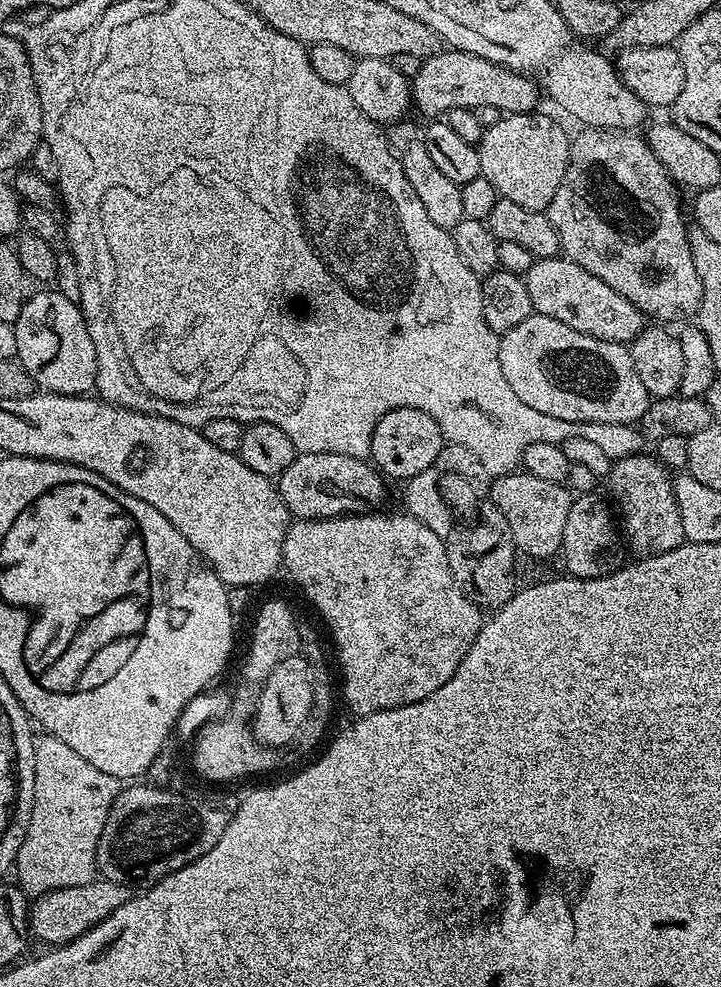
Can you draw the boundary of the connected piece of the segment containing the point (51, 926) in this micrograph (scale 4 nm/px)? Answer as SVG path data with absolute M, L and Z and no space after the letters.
M97 878L82 886L66 886L62 890L43 892L31 901L28 909L28 931L37 936L44 946L63 946L77 940L83 932L90 931L94 925L100 924L118 906L122 906L130 898L128 884L119 884L113 880Z

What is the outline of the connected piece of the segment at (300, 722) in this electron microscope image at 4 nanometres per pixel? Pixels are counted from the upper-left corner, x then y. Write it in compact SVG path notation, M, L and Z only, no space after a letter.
M300 654L286 658L286 662L280 662L278 666L274 666L270 678L264 683L264 689L260 691L259 697L254 704L254 707L256 707L256 721L251 721L250 724L252 736L261 746L265 748L281 748L284 745L291 744L296 737L299 737L311 708L309 674L310 666Z

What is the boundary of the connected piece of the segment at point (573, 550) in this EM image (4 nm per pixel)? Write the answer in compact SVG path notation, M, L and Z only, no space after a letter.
M595 493L577 495L573 499L570 514L566 518L566 527L563 530L563 546L560 554L561 557L564 556L567 566L565 569L569 575L583 580L608 576L621 567L623 561L620 554L622 540L613 513L609 505L606 502L605 505L597 496Z

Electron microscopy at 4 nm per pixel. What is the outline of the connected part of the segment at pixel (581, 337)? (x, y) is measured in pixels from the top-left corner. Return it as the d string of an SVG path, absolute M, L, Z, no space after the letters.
M533 314L526 322L518 322L514 330L503 333L498 362L510 390L526 406L555 420L636 424L643 421L650 403L625 345L570 330L554 318Z

